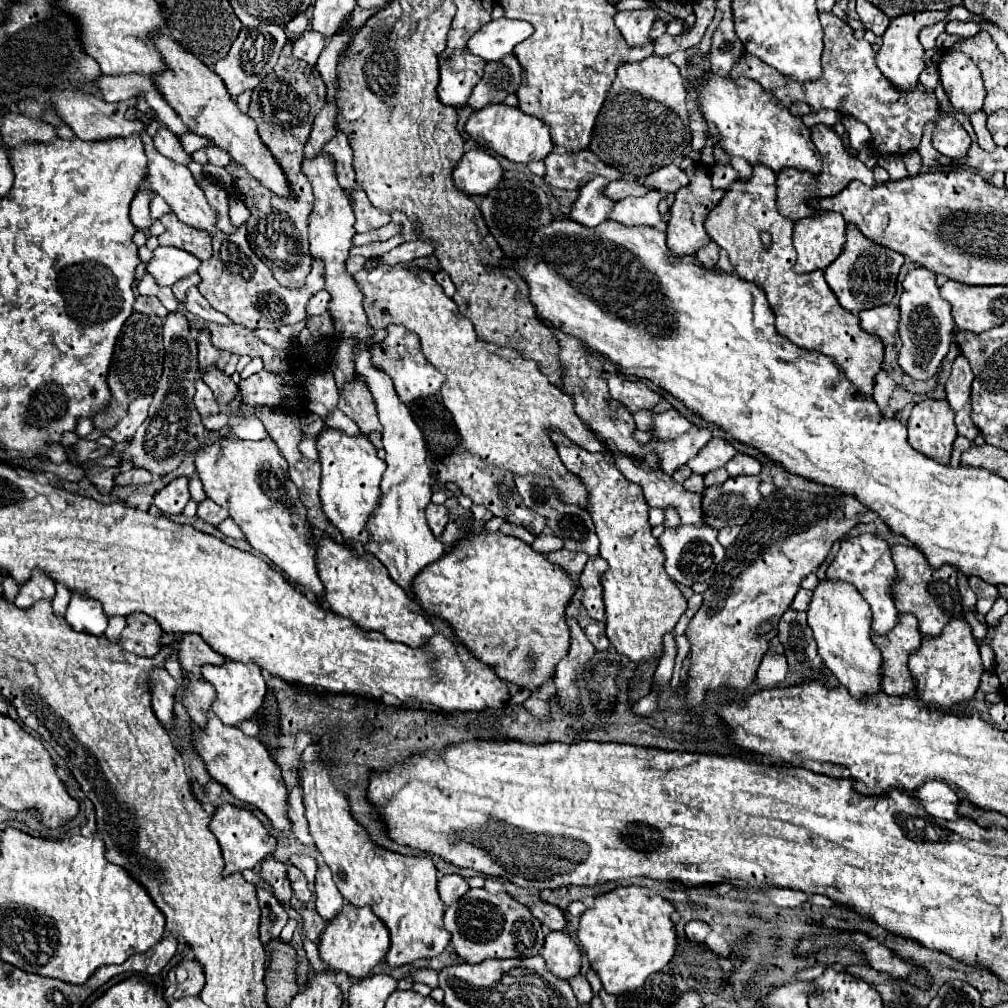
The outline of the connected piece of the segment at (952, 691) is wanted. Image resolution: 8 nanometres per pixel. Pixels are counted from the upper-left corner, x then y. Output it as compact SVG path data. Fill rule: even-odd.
M963 618L949 622L941 636L925 638L921 648L909 656L909 670L923 706L939 710L949 710L959 702L971 700L979 688L981 674L985 672L981 666L979 646L971 634L971 626Z

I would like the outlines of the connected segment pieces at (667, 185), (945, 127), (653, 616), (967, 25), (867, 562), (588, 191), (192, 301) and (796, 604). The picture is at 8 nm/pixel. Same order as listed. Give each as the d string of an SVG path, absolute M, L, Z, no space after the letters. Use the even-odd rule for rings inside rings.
M669 164L661 170L655 170L651 172L647 178L645 178L645 186L649 188L655 188L659 190L661 194L669 194L669 192L677 192L681 186L687 186L689 184L689 178L685 174L685 170L681 170L679 166L675 164Z
M947 116L945 120L941 120L941 154L943 156L963 158L969 146L971 146L971 138L955 118Z
M553 432L561 462L577 474L589 490L589 514L593 516L601 550L609 570L603 574L605 592L605 618L607 638L615 650L631 662L653 662L663 658L663 636L671 632L687 610L687 600L677 584L665 574L665 554L659 540L651 534L649 506L641 492L641 486L631 484L613 464L601 454L591 454L585 448L567 440L561 432Z
M949 22L947 24L947 34L955 34L955 36L963 36L963 38L971 38L979 32L979 26L975 22Z
M861 534L843 540L835 560L827 568L827 578L853 584L861 592L861 596L869 602L873 610L873 632L887 634L897 624L899 610L895 606L895 596L893 596L897 584L897 568L893 566L891 548L883 538L875 534Z
M593 178L589 180L583 188L581 188L581 196L577 198L577 202L571 208L571 218L583 226L597 226L601 222L607 220L609 210L613 208L613 200L605 198L605 186L609 184L607 178Z
M189 288L189 292L187 292L187 304L185 304L185 308L193 314L193 316L197 316L197 318L201 318L201 320L205 320L205 322L217 322L217 324L233 324L225 314L221 314L221 312L217 312L215 308L211 308L209 306L209 302L199 294L199 290L197 288Z
M799 588L795 600L793 600L793 608L795 610L807 610L809 608L809 598L813 598L813 590L805 590L805 588Z

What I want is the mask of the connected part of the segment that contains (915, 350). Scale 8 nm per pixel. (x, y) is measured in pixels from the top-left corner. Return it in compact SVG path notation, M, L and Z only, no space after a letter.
M919 266L905 276L899 308L901 308L899 334L903 340L903 346L899 350L899 366L909 376L917 380L927 380L937 374L941 360L949 350L951 332L955 328L955 322L951 318L951 306L947 300L939 296L935 274L931 270Z

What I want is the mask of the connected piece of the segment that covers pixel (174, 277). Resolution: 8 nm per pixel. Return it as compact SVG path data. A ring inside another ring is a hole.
M159 246L153 250L153 258L147 264L147 272L161 284L161 286L173 286L177 280L185 278L187 274L195 274L201 266L199 258L193 258L193 254L177 248Z

